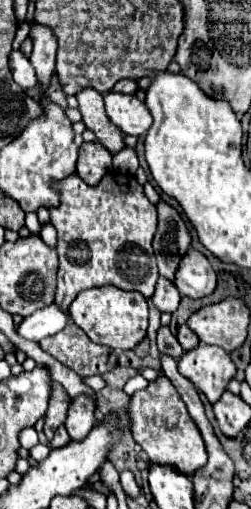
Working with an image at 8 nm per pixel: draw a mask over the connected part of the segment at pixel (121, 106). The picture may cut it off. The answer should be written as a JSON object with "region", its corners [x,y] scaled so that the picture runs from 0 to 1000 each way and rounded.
{"region":[[[422,183],[414,202],[422,202],[422,222],[438,238],[470,253],[486,253],[486,261],[566,269],[598,253],[606,226],[542,187]]]}

